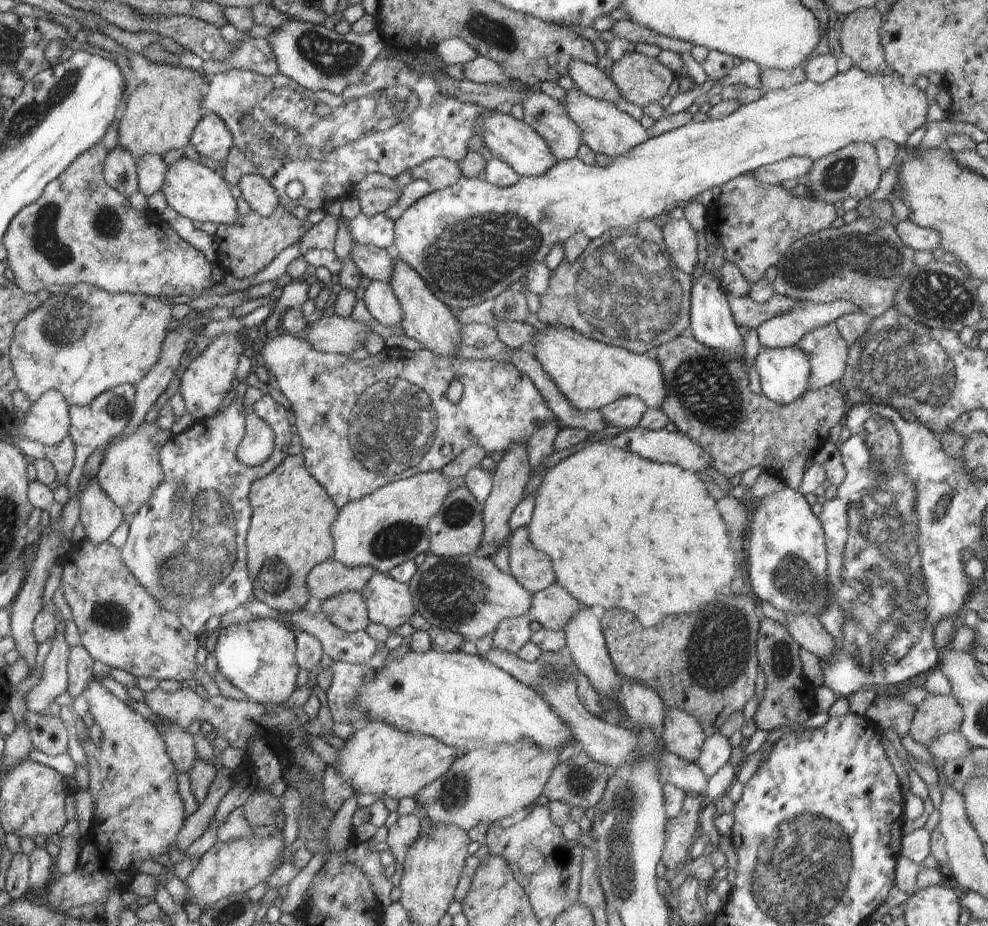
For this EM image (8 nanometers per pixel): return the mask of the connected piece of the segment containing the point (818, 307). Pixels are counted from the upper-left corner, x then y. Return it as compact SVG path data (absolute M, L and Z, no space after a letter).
M846 301L803 303L804 306L799 305L794 310L756 327L761 346L766 349L795 346L808 331L834 323L842 315L861 311L860 307Z

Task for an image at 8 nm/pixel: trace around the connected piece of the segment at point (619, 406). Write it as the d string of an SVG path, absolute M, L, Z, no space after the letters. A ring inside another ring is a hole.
M630 395L607 404L598 412L603 416L608 426L622 426L625 429L633 429L639 426L646 409L647 406L642 399Z

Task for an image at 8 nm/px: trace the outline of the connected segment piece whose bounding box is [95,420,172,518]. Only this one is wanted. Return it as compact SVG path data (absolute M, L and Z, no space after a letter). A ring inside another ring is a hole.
M144 420L135 431L114 437L107 444L95 478L100 488L117 507L120 507L126 518L132 518L163 481L164 473L159 452L171 437L171 432L168 429L161 429L156 421L149 423Z

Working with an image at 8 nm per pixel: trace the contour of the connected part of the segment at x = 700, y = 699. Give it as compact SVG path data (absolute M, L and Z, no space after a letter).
M753 594L746 596L718 596L706 608L698 608L690 616L666 618L670 624L644 627L628 610L606 609L601 619L602 632L607 649L619 676L639 680L651 688L663 700L666 707L674 707L694 716L706 737L720 731L720 726L733 712L743 710L755 694L756 676L759 669L756 639L759 628L759 600Z

